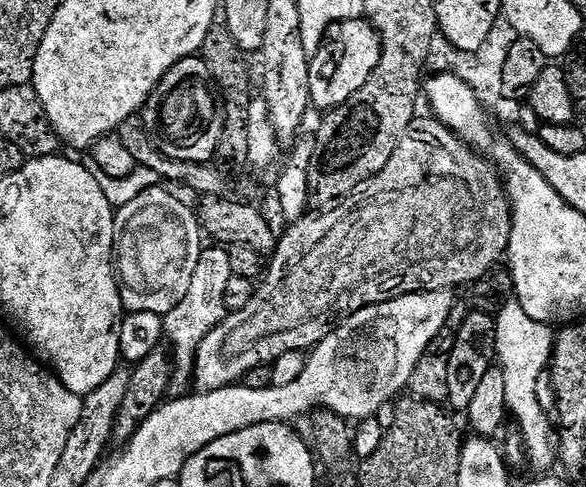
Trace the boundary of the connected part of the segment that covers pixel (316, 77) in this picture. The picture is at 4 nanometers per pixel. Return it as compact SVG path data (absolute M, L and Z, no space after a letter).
M350 18L343 22L337 31L338 40L335 41L334 47L327 46L324 51L327 71L322 75L318 65L311 66L310 69L310 102L315 108L319 107L322 113L329 113L335 107L344 105L344 101L348 101L352 93L361 89L364 81L372 77L372 69L380 65L382 56L382 37L365 18Z

